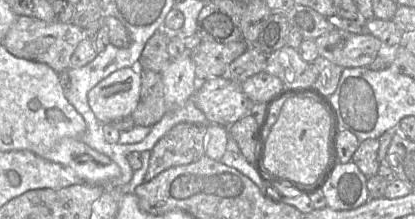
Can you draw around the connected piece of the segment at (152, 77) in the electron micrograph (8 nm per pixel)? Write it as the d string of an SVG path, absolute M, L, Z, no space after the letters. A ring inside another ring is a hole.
M139 69L141 76L140 99L131 114L136 126L152 127L166 113L164 84L161 73Z

